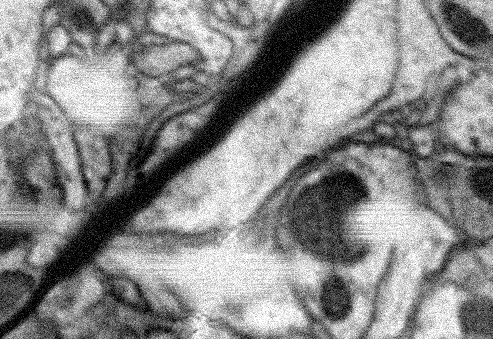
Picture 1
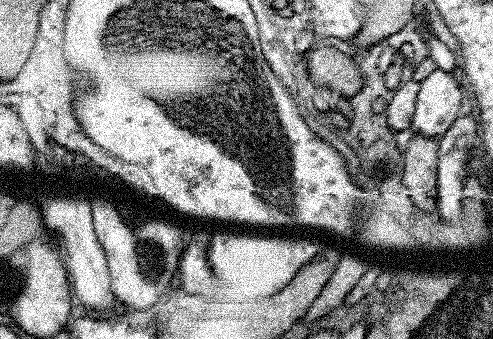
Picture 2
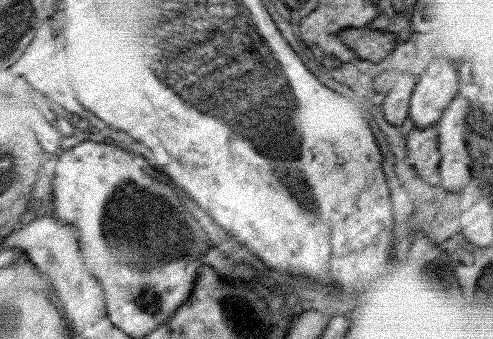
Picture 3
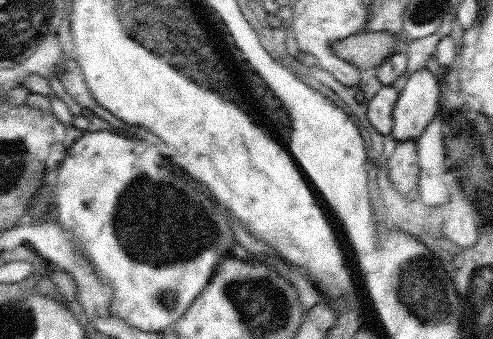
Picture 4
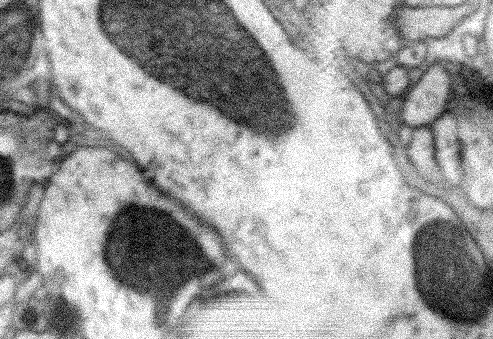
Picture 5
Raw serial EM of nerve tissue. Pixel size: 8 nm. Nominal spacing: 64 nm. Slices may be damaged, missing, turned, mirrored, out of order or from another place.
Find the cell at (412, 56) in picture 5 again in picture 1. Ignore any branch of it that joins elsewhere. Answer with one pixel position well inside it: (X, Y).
(114, 61)

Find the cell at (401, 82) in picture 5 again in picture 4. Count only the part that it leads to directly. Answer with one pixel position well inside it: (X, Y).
(380, 109)

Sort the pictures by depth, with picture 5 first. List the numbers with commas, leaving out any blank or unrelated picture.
5, 4, 3, 1, 2

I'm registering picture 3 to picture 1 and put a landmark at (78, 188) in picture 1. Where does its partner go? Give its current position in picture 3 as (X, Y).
(449, 168)

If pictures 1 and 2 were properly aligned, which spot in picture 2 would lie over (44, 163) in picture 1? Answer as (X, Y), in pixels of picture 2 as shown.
(472, 180)

